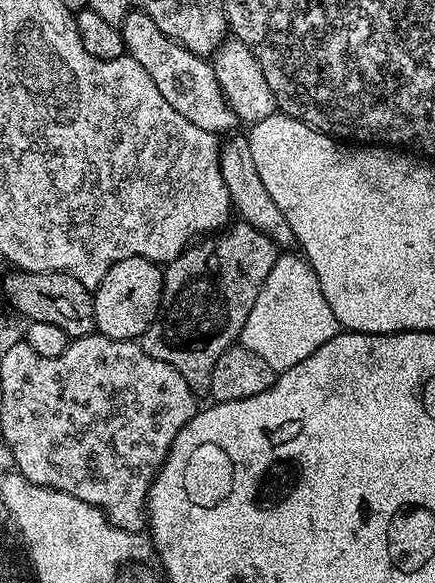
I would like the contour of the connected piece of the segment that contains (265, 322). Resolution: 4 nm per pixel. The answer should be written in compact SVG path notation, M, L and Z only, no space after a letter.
M283 252L276 257L269 276L265 276L257 304L253 304L253 312L249 312L249 320L245 320L245 328L239 333L242 346L257 352L277 372L301 364L305 356L313 356L321 344L333 340L341 330L313 268L306 258L291 253L295 252Z

